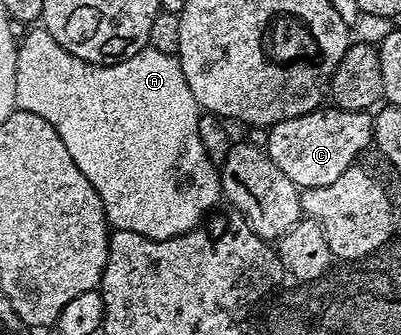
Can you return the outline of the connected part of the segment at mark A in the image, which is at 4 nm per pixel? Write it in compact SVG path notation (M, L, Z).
M30 29L26 36L21 36L16 57L16 107L19 111L27 111L36 117L44 117L60 133L60 141L72 153L72 161L88 177L88 181L96 189L100 201L106 210L106 222L114 231L131 231L140 233L149 239L171 239L183 235L199 226L219 206L223 198L220 171L211 163L204 145L200 141L198 120L200 108L196 97L192 97L192 89L188 89L188 81L184 81L184 73L180 69L177 58L168 53L160 53L156 48L147 46L146 50L132 57L122 59L119 63L89 63L64 49L44 29Z

